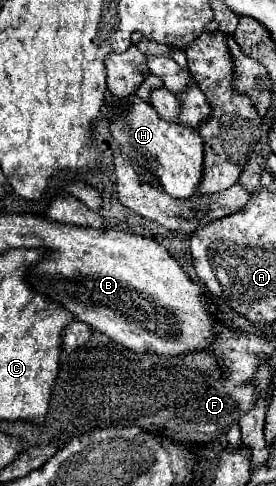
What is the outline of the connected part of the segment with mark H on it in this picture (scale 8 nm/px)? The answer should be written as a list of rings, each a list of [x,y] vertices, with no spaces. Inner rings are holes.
[[[136,95],[130,97],[130,107],[134,109],[126,111],[124,117],[118,117],[116,109],[112,115],[112,137],[122,145],[122,153],[126,153],[134,165],[142,165],[148,157],[158,159],[160,167],[156,169],[156,179],[160,181],[162,189],[176,199],[192,197],[200,185],[200,175],[204,175],[204,141],[200,139],[200,133],[192,127],[160,119],[156,109]]]

